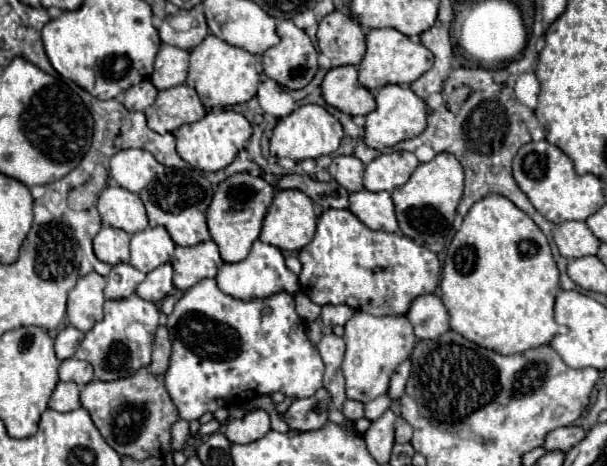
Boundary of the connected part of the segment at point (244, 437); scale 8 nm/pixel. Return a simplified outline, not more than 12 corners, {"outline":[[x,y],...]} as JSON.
{"outline":[[253,410],[229,420],[225,436],[249,444],[269,430],[269,414]]}

